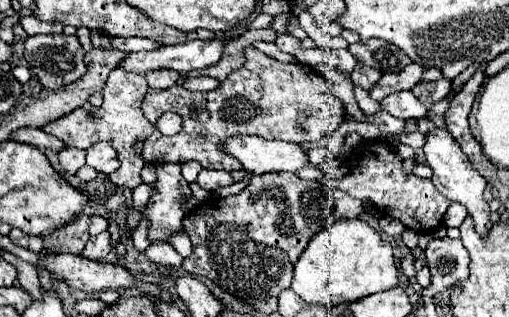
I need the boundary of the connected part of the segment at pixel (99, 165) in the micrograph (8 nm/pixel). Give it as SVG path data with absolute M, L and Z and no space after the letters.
M96 142L94 146L90 146L86 150L86 164L104 174L118 170L118 166L120 166L120 162L116 158L116 150L104 142Z

